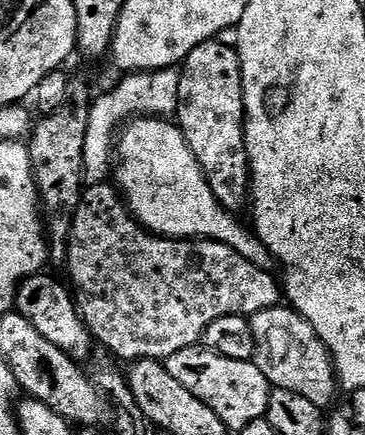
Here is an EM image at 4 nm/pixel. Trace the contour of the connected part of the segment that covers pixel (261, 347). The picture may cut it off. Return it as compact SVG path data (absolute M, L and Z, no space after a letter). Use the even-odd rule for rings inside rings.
M290 307L252 313L249 320L255 340L255 366L261 375L265 375L272 390L293 391L293 395L302 395L318 409L330 410L330 405L335 401L335 392L340 392L341 386L339 378L335 376L331 352L310 323Z

